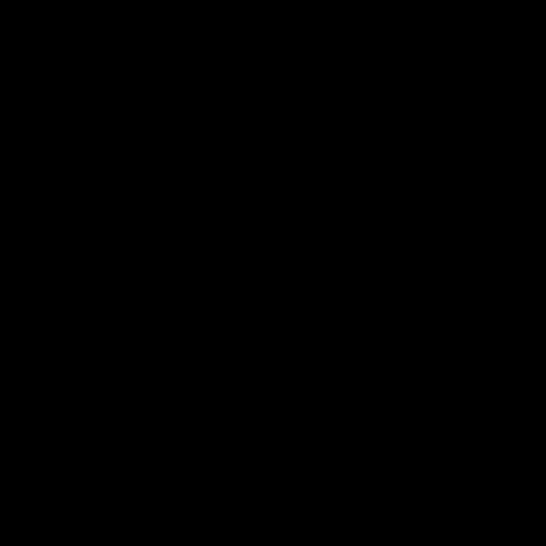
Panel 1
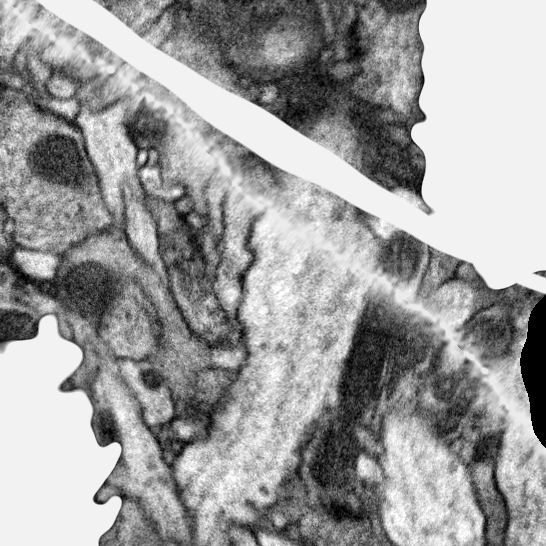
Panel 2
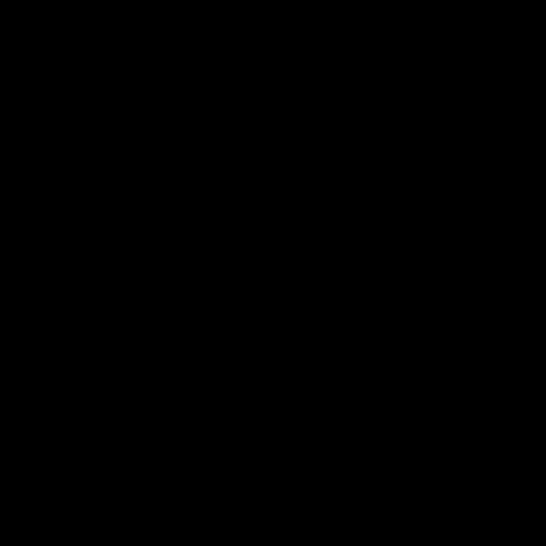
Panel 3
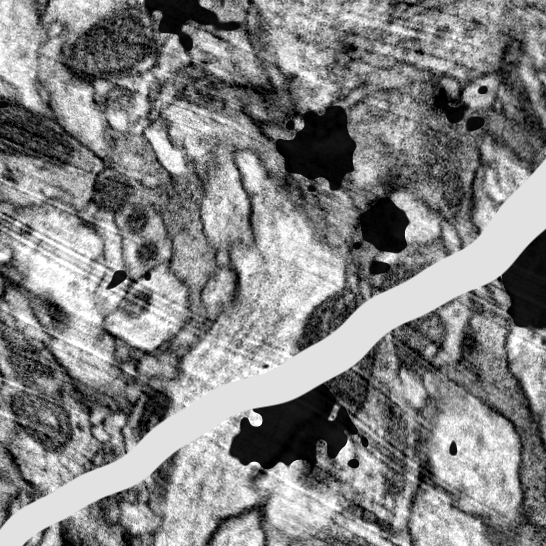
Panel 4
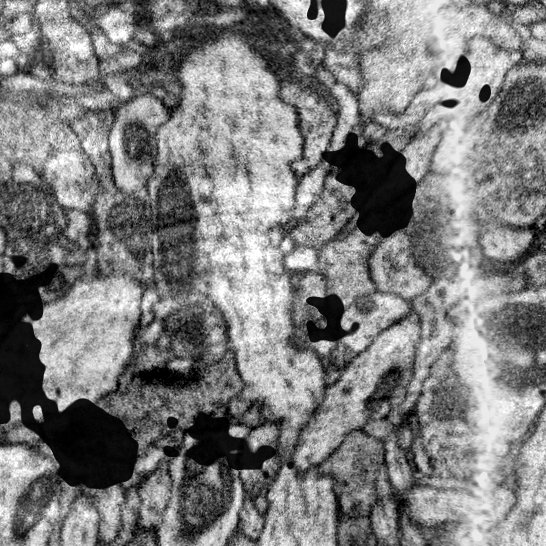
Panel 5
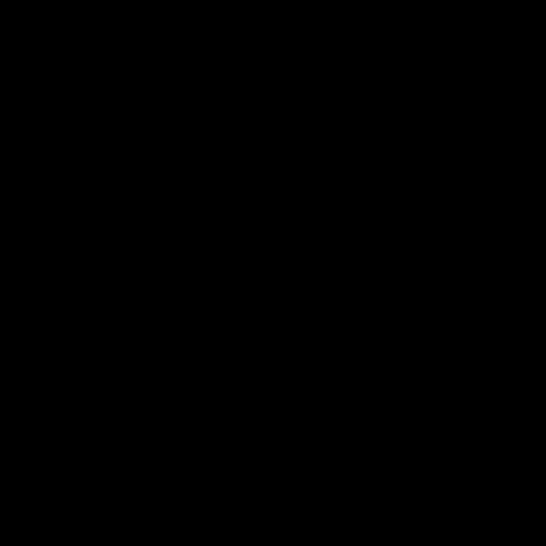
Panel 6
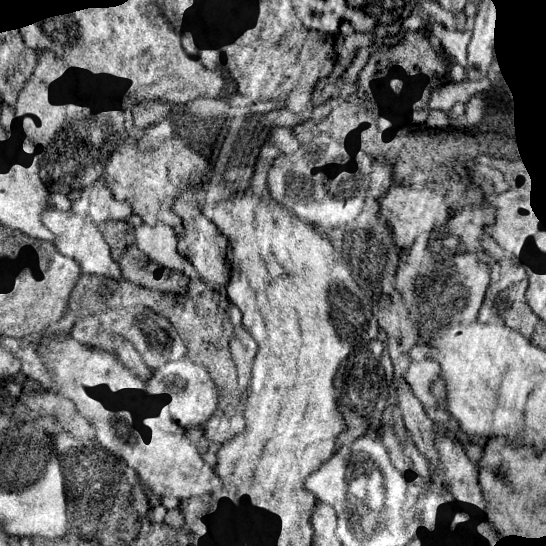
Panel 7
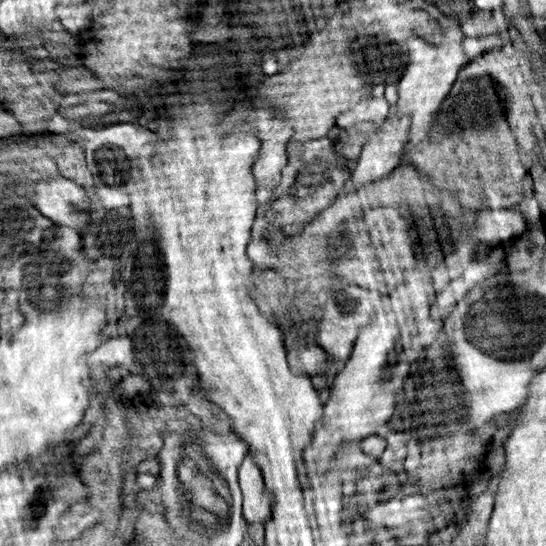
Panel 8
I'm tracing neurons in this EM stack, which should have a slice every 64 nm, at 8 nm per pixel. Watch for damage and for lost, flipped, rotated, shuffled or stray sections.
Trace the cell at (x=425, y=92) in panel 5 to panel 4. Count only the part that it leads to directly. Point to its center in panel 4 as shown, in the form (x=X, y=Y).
(x=124, y=101)

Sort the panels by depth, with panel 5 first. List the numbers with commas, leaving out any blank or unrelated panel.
5, 2, 8, 7, 4

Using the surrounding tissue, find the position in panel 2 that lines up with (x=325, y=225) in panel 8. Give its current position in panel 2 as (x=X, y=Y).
(x=171, y=315)

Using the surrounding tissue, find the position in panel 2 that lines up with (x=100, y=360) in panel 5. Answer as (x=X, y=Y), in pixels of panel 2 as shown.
(x=394, y=502)

